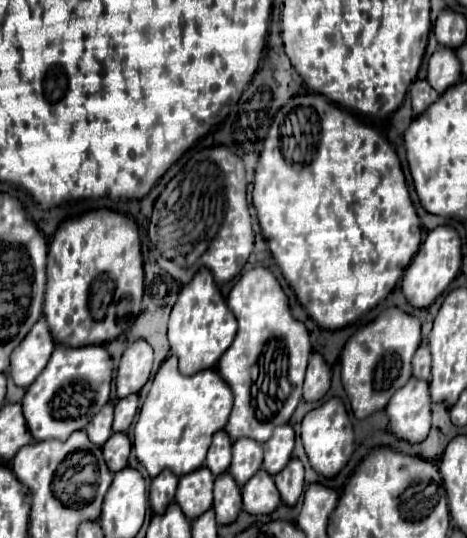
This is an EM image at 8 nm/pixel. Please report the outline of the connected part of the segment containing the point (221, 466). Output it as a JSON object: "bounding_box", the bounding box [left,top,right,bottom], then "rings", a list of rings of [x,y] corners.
{"bounding_box":[205,429,231,477],"rings":[[[223,429],[213,435],[211,447],[207,451],[205,465],[211,469],[211,473],[215,477],[229,469],[229,465],[231,465],[231,439]]]}

